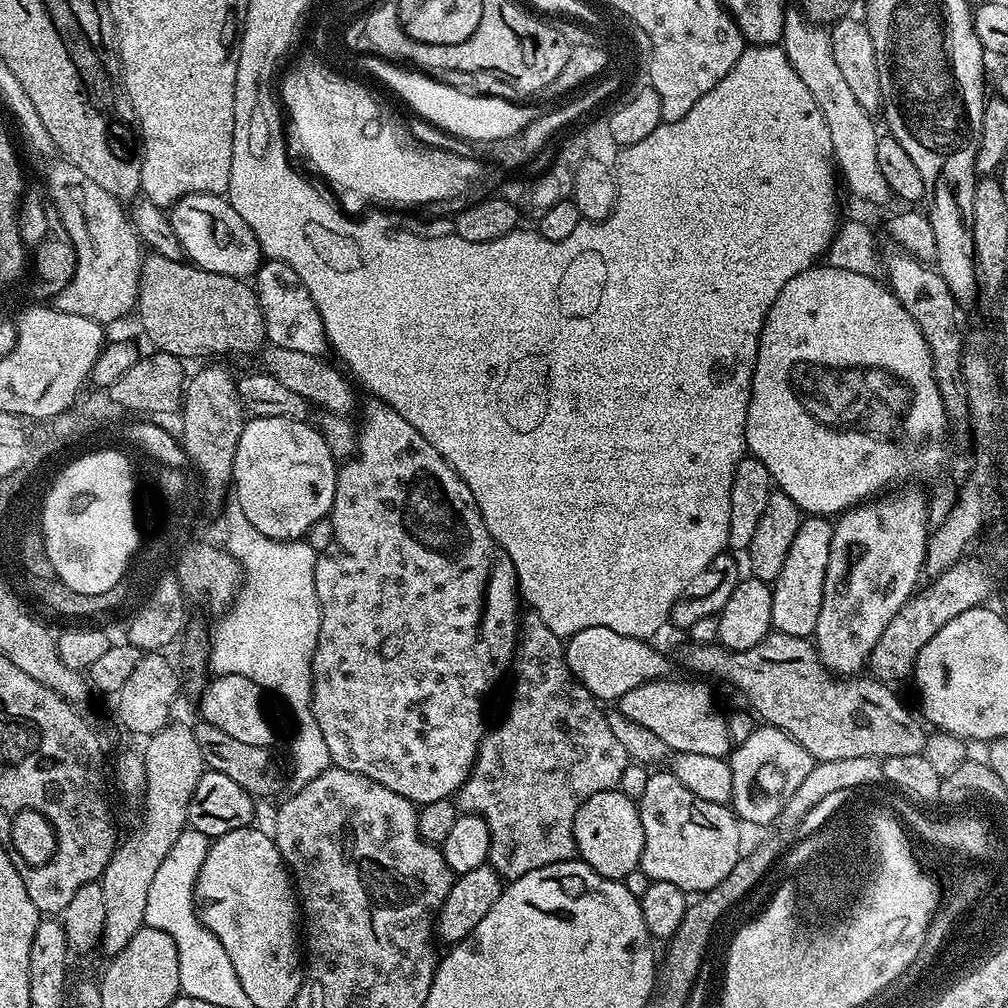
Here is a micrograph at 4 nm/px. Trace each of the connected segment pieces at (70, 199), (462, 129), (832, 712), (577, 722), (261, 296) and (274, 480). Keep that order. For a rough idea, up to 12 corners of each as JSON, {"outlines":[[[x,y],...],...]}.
{"outlines":[[[60,158],[46,187],[76,247],[54,306],[111,326],[136,308],[141,239]],[[369,58],[368,74],[417,117],[465,141],[506,138],[537,119],[528,104],[471,96]],[[803,636],[675,661],[733,684],[816,762],[921,754],[885,681],[835,675]],[[525,611],[508,713],[461,813],[511,882],[577,855],[574,814],[626,749]],[[286,262],[254,276],[269,345],[329,351],[322,314]],[[245,419],[231,491],[266,538],[331,513],[319,427]]]}

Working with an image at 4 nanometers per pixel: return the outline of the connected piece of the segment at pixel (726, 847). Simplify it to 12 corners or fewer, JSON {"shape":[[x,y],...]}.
{"shape":[[649,775],[639,871],[703,894],[741,860],[733,809]]}

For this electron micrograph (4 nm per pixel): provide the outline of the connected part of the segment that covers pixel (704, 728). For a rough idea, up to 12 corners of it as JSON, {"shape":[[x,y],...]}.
{"shape":[[648,681],[618,700],[673,753],[727,757],[728,721],[704,684]]}

